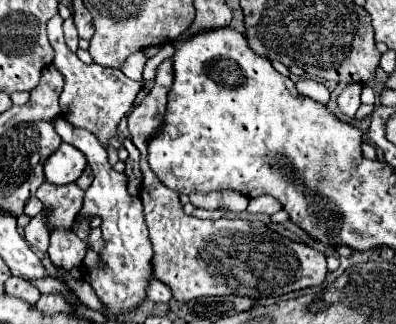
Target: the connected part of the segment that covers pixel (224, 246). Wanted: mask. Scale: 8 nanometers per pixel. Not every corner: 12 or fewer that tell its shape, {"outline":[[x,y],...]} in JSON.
{"outline":[[172,65],[132,109],[152,271],[176,301],[320,285],[326,255],[246,219],[202,221],[148,165]]}

